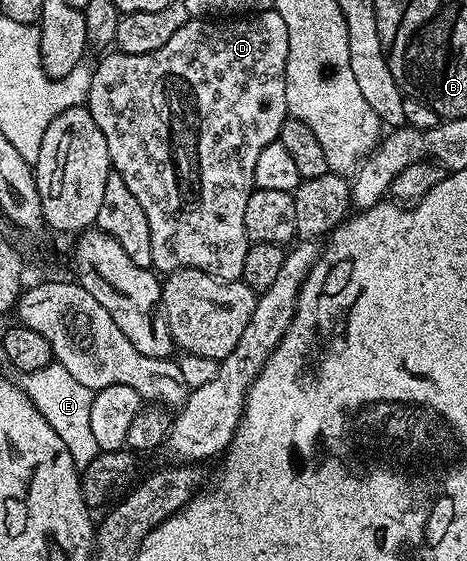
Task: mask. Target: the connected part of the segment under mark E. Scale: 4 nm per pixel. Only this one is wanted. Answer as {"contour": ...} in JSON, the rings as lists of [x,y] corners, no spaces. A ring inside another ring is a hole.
{"contour":[[[52,361],[39,371],[24,373],[19,379],[20,389],[26,394],[34,406],[41,411],[46,422],[53,427],[53,431],[61,436],[73,455],[74,463],[80,469],[88,466],[89,463],[99,454],[97,439],[90,430],[90,408],[94,390],[82,386],[59,362]]]}

